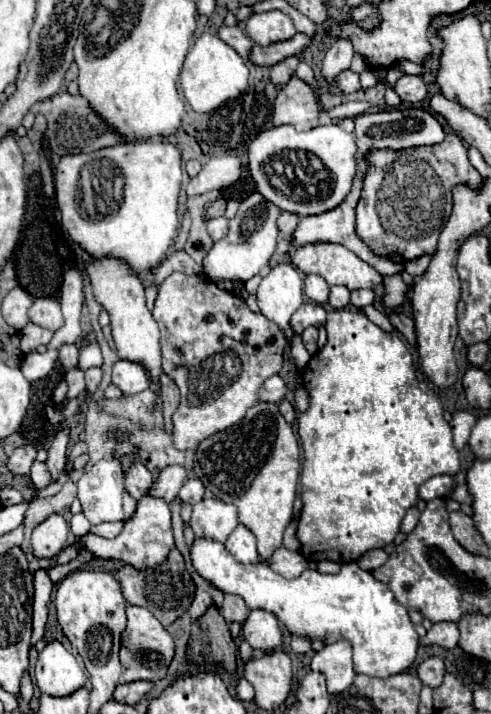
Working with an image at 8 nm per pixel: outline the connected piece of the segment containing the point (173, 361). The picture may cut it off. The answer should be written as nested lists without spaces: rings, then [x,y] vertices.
[[[170,274],[158,286],[152,314],[162,332],[162,370],[176,382],[176,386],[184,386],[180,406],[172,416],[172,438],[178,450],[196,450],[198,444],[208,436],[222,432],[242,420],[246,410],[258,402],[258,390],[262,388],[264,380],[278,374],[282,368],[282,356],[288,340],[276,324],[266,320],[262,314],[254,314],[242,298],[218,288],[208,278],[200,278],[200,274]]]

